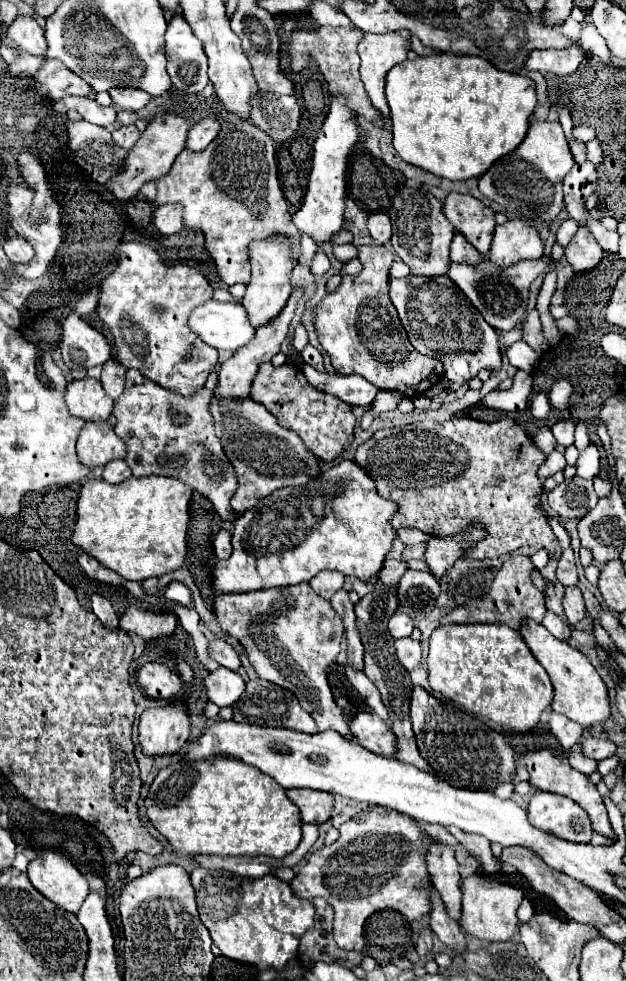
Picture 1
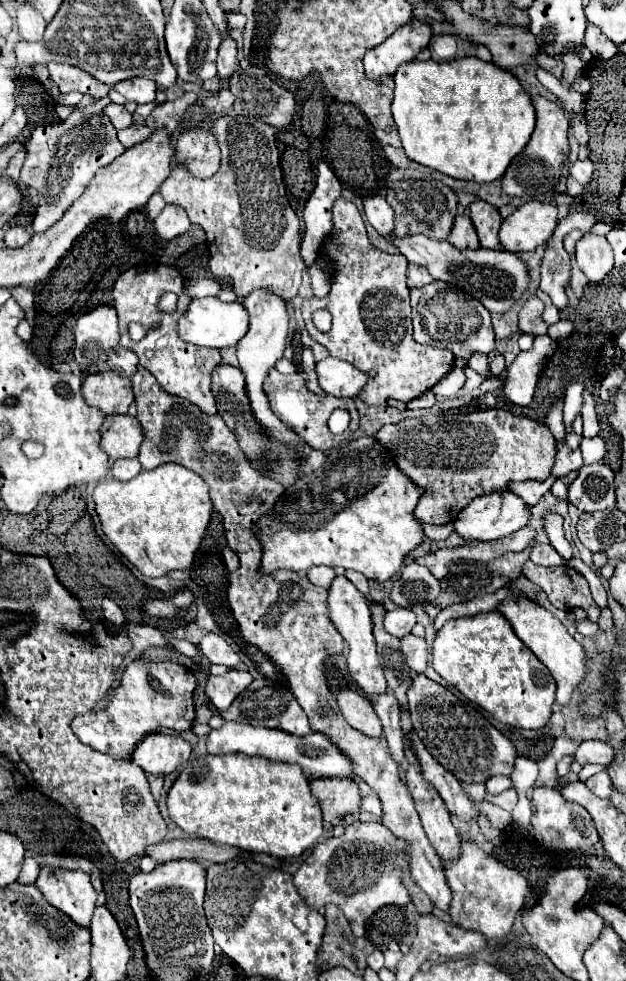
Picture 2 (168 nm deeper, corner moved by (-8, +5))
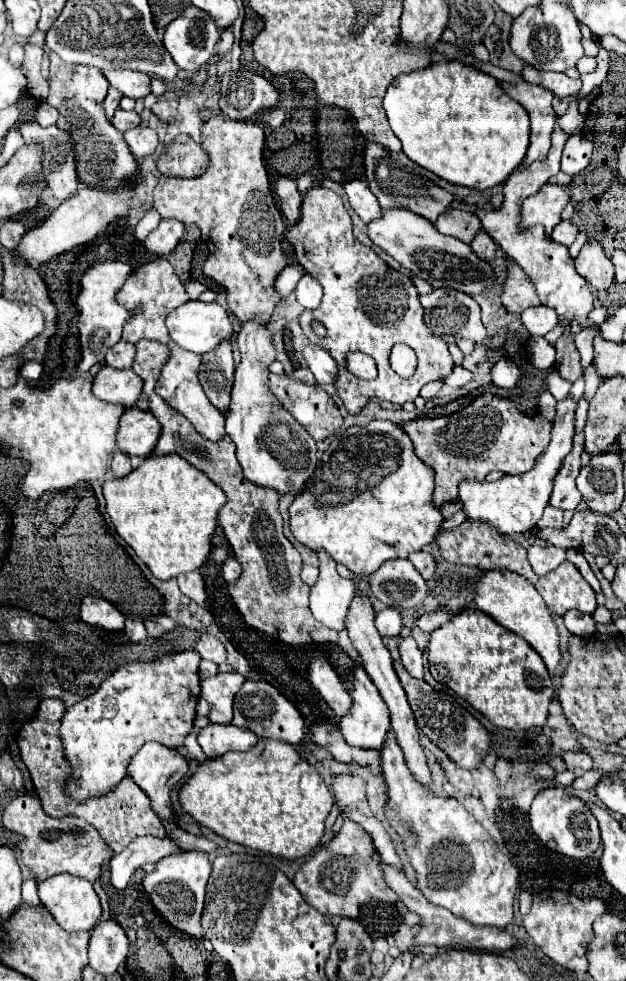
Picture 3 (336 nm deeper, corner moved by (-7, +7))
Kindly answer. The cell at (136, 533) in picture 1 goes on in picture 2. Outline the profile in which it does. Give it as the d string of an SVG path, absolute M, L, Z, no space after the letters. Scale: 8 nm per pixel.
M166 463L150 471L140 471L138 477L126 483L116 479L106 479L94 489L94 501L106 537L114 543L118 553L126 557L134 567L138 567L140 573L146 577L164 577L174 569L180 571L190 569L202 545L202 537L212 515L210 487L196 473L174 463Z

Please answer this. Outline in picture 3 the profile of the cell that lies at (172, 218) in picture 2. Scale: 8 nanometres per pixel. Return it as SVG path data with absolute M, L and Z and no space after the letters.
M161 219L159 227L151 231L145 239L145 247L155 255L167 255L175 249L185 233L185 225L175 219Z

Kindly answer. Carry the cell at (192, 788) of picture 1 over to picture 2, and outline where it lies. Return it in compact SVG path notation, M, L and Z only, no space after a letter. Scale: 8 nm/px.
M206 755L188 761L168 793L170 819L190 837L210 839L238 847L242 851L262 851L276 859L298 857L322 835L322 811L310 791L310 781L296 763L268 761L246 755Z

